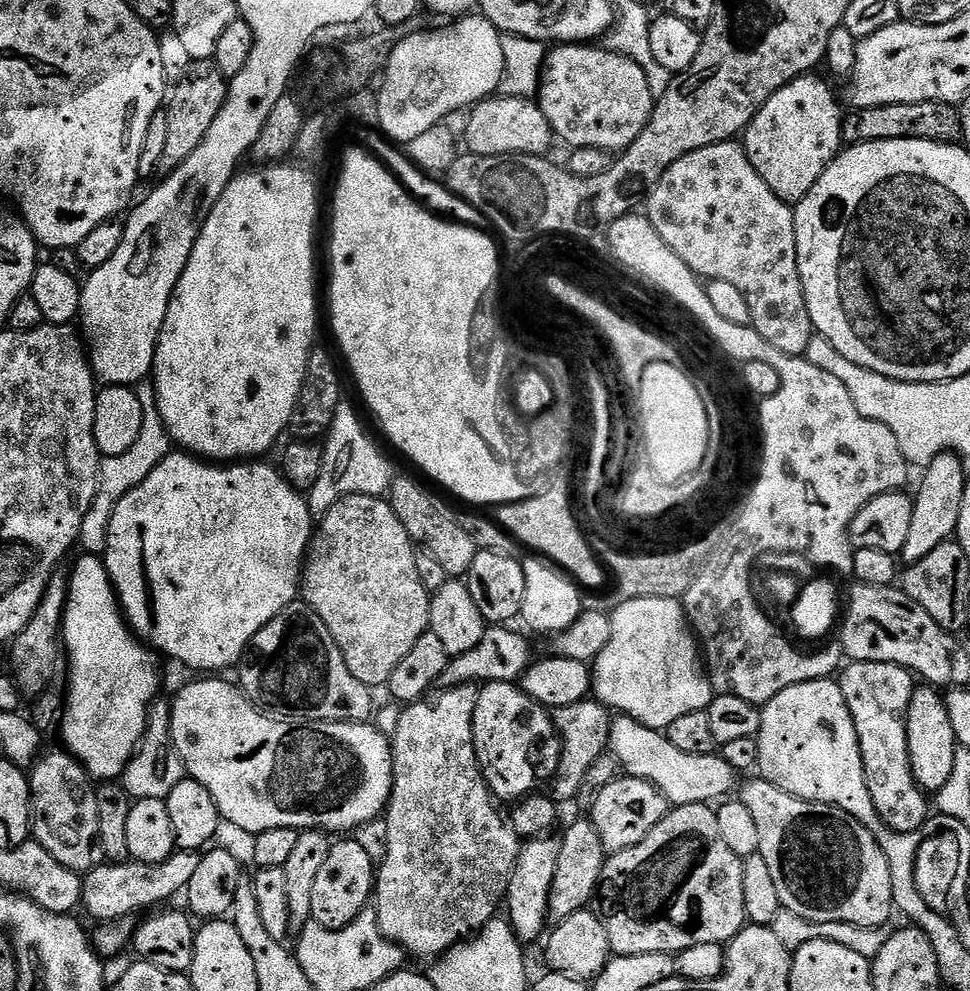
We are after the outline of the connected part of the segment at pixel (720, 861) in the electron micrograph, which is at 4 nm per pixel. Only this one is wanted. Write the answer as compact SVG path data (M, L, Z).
M678 804L675 805L638 846L630 846L630 850L613 852L604 861L604 869L600 875L600 884L596 888L594 897L594 911L596 917L606 926L606 934L610 938L610 946L617 956L633 956L634 954L658 954L659 952L670 952L679 954L685 952L690 946L706 946L707 944L727 945L746 926L748 915L746 914L746 897L742 894L742 866L744 861L734 850L726 846L722 838L716 808L707 804Z

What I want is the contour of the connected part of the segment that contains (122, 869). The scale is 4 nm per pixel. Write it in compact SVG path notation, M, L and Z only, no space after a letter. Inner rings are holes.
M175 851L166 862L161 864L109 864L98 865L83 877L84 899L83 911L88 911L96 922L115 922L132 918L135 912L147 913L157 906L164 906L171 896L176 896L187 889L194 870L198 870L200 852ZM155 904L160 904L156 905ZM147 908L152 908L148 909Z

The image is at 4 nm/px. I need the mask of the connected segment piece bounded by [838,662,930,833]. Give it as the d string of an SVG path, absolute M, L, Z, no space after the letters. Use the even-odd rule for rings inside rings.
M852 662L839 673L838 683L842 690L842 698L846 698L846 706L854 718L854 726L858 734L858 746L862 754L862 766L866 774L866 786L870 790L870 798L874 798L874 810L895 832L913 832L924 827L930 819L930 800L923 788L919 788L910 766L910 750L908 749L908 711L910 698L914 691L913 673L902 666L894 666L886 662Z

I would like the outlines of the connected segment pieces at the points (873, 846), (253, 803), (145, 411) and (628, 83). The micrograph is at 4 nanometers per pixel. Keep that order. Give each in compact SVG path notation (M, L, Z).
M763 778L748 780L739 789L738 798L750 810L758 826L759 855L766 857L772 865L770 874L778 890L783 911L793 912L810 922L846 922L854 926L883 929L884 923L894 913L894 893L890 866L886 854L878 842L846 810L833 804L815 804L802 798L794 798L778 790Z
M196 678L193 684L188 684L176 696L176 701L170 704L170 719L172 721L172 744L182 758L185 773L191 779L202 782L206 790L210 790L210 798L218 806L221 817L228 820L236 828L255 834L266 830L279 828L295 828L297 830L319 830L325 834L348 834L377 819L387 809L388 800L392 797L392 746L389 737L385 736L375 723L351 724L350 722L330 722L329 720L306 720L293 722L281 720L261 712L253 701L244 695L235 683L227 684L224 678Z
M141 382L135 385L135 389L138 394L138 402L142 402L142 434L138 434L138 442L134 442L134 446L130 446L130 450L126 450L126 454L105 456L101 459L100 488L96 492L95 502L82 518L82 530L78 541L79 547L81 549L84 547L83 551L90 556L103 557L104 551L108 549L108 527L118 502L122 502L122 498L126 498L126 494L130 494L130 490L134 490L139 484L146 482L146 478L150 478L150 474L156 469L158 462L162 462L174 450L170 434L162 422L162 414L158 414L155 384Z
M564 42L556 48L547 53L546 59L542 65L542 71L540 73L540 86L538 89L538 103L542 114L546 114L546 122L550 122L553 133L557 137L560 136L568 143L569 149L574 148L597 148L603 152L609 154L619 154L624 151L628 145L634 143L638 138L638 134L642 134L642 130L646 126L646 122L652 116L652 106L654 103L654 97L652 94L652 88L648 84L648 75L646 70L642 70L642 66L638 66L638 62L634 62L630 58L626 58L622 54L617 52L611 52L606 46L589 46L584 42Z

